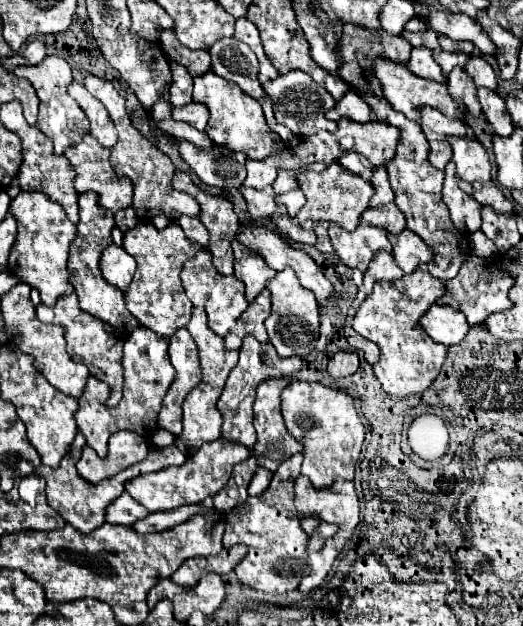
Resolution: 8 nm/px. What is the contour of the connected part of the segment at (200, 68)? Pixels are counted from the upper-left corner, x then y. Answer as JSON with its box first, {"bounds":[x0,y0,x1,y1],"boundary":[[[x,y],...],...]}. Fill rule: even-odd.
{"bounds":[159,36,211,76],"boundary":[[[161,36],[159,40],[163,52],[169,56],[169,60],[175,60],[177,64],[183,64],[191,76],[201,76],[211,68],[211,60],[209,60],[209,52],[207,50],[191,50],[187,46],[183,46],[181,42],[177,42],[175,38]]]}

